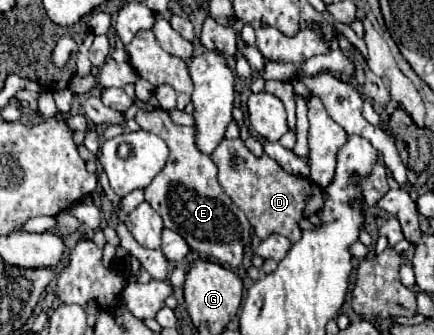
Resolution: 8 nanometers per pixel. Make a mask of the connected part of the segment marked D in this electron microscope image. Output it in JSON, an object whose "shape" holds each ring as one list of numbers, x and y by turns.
{"shape":[[240,138,224,140,212,152,218,166,218,180,232,202,248,216,258,238,268,238,270,234,282,234,290,242,300,240,298,222,322,208,322,188,308,178,286,174,274,160,266,154,256,158]]}

